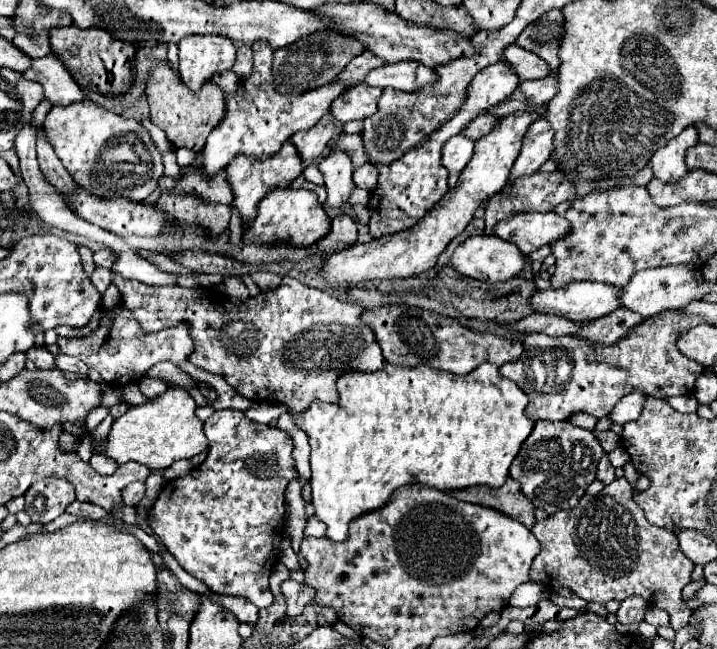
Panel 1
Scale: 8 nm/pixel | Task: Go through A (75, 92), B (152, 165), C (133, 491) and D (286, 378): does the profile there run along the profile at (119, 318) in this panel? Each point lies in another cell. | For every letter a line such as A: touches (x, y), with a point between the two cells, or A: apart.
A: apart
B: apart
C: apart
D: touches (161, 329)

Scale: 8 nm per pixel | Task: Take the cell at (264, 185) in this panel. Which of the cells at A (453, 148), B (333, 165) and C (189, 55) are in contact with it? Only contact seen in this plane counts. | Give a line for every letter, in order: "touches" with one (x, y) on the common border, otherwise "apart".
A: apart
B: apart
C: apart

